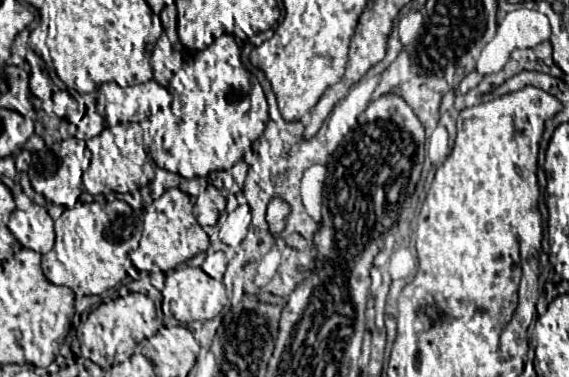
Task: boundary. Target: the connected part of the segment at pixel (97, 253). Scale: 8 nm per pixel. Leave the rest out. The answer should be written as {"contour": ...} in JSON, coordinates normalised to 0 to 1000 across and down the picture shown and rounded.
{"contour":[[[146,509],[139,531],[162,541],[137,541],[134,552],[112,557],[98,584],[98,668],[91,663],[74,679],[77,732],[95,753],[120,759],[134,785],[179,780],[218,743],[218,732],[241,743],[251,719],[237,708],[228,674],[244,658],[250,568],[211,531],[183,541],[163,536],[167,523],[153,509]]]}

